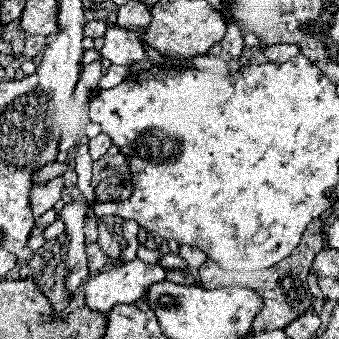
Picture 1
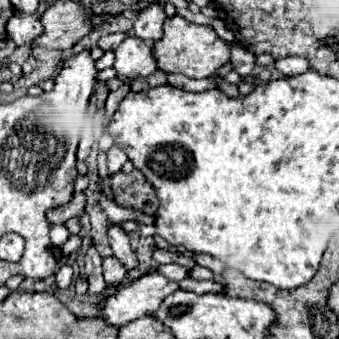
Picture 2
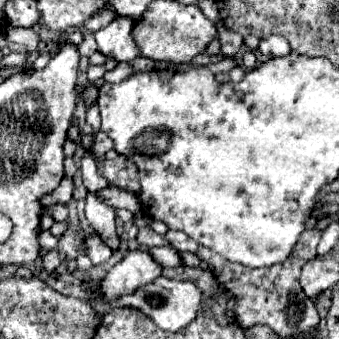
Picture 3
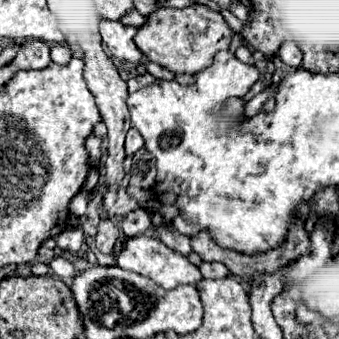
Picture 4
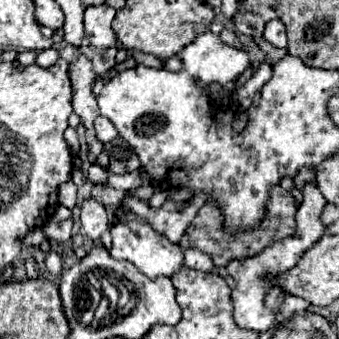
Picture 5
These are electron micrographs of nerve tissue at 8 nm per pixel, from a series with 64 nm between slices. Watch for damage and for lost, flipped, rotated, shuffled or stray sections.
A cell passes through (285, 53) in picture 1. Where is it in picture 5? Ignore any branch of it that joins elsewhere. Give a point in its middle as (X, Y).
(275, 33)

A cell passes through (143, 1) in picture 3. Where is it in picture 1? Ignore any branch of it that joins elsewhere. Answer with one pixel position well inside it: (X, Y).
(133, 16)

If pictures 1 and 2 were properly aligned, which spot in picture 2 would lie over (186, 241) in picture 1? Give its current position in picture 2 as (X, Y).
(212, 256)

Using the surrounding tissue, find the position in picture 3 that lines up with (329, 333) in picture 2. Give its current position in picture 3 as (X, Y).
(304, 311)

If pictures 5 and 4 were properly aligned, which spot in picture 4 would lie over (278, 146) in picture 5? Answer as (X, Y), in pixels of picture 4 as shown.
(290, 158)

